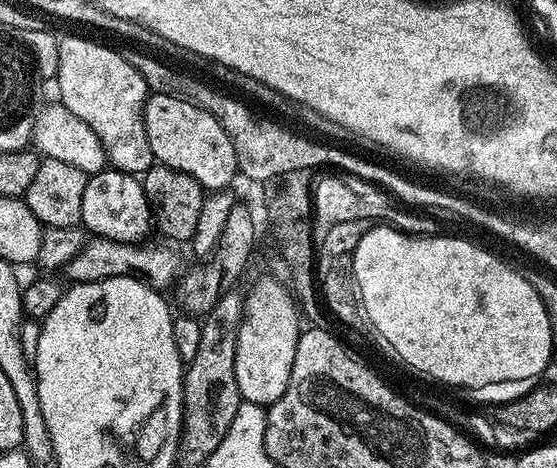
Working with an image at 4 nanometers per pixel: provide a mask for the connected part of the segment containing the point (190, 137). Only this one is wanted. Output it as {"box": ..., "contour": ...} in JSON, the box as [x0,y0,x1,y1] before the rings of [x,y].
{"box":[144,93,238,191],"contour":[[[152,93],[144,104],[146,139],[150,139],[150,151],[159,164],[174,171],[190,175],[205,191],[224,191],[238,177],[236,152],[230,135],[202,107],[186,103],[177,97]]]}

